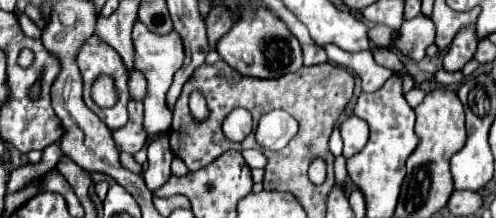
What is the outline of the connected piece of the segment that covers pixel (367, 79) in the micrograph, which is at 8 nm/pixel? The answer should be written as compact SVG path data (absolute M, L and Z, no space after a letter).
M325 45L325 51L327 51L327 57L329 57L331 63L347 67L355 75L361 77L365 93L377 91L383 85L383 81L387 81L391 77L391 69L377 65L373 55L371 55L371 51L349 53L349 51L339 49L337 45Z

